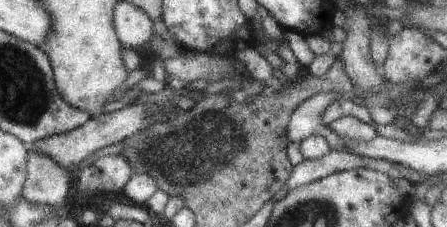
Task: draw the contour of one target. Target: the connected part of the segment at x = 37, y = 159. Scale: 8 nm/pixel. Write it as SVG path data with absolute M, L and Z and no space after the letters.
M40 152L26 154L26 175L20 196L32 203L58 207L69 192L69 172Z

